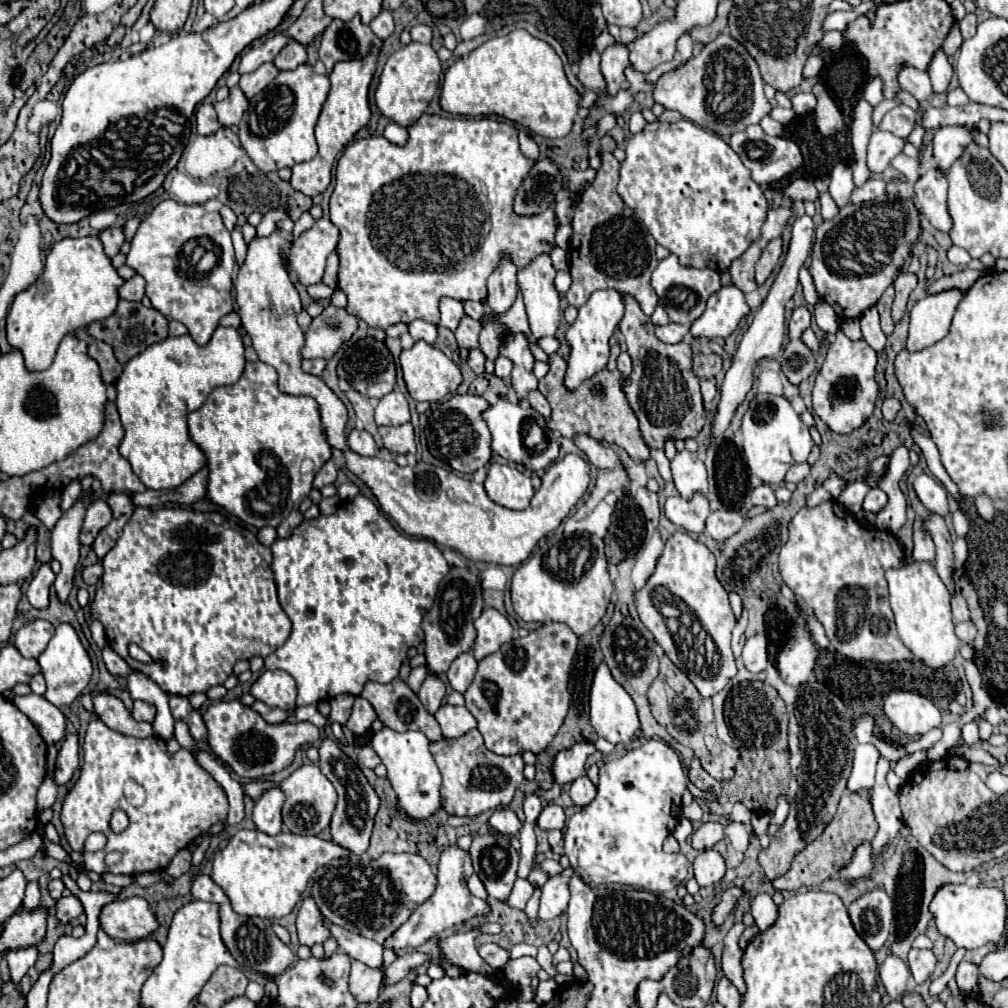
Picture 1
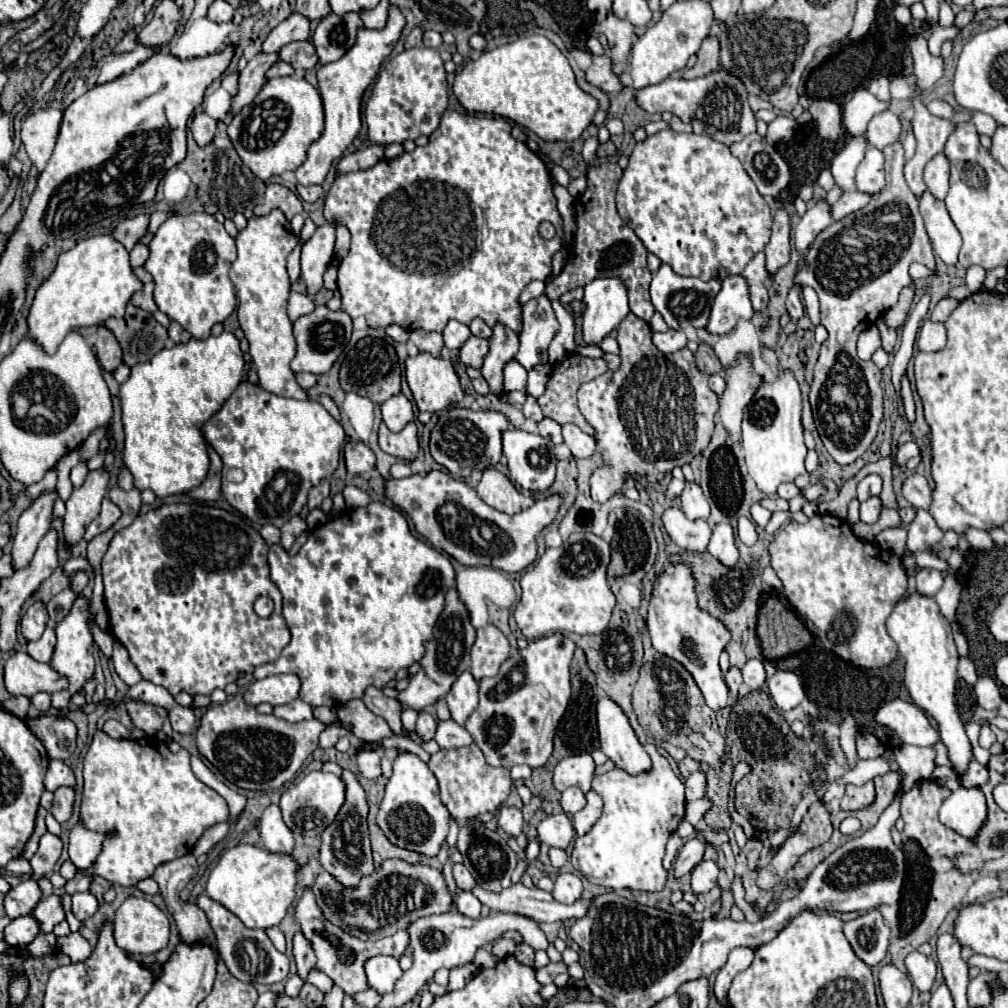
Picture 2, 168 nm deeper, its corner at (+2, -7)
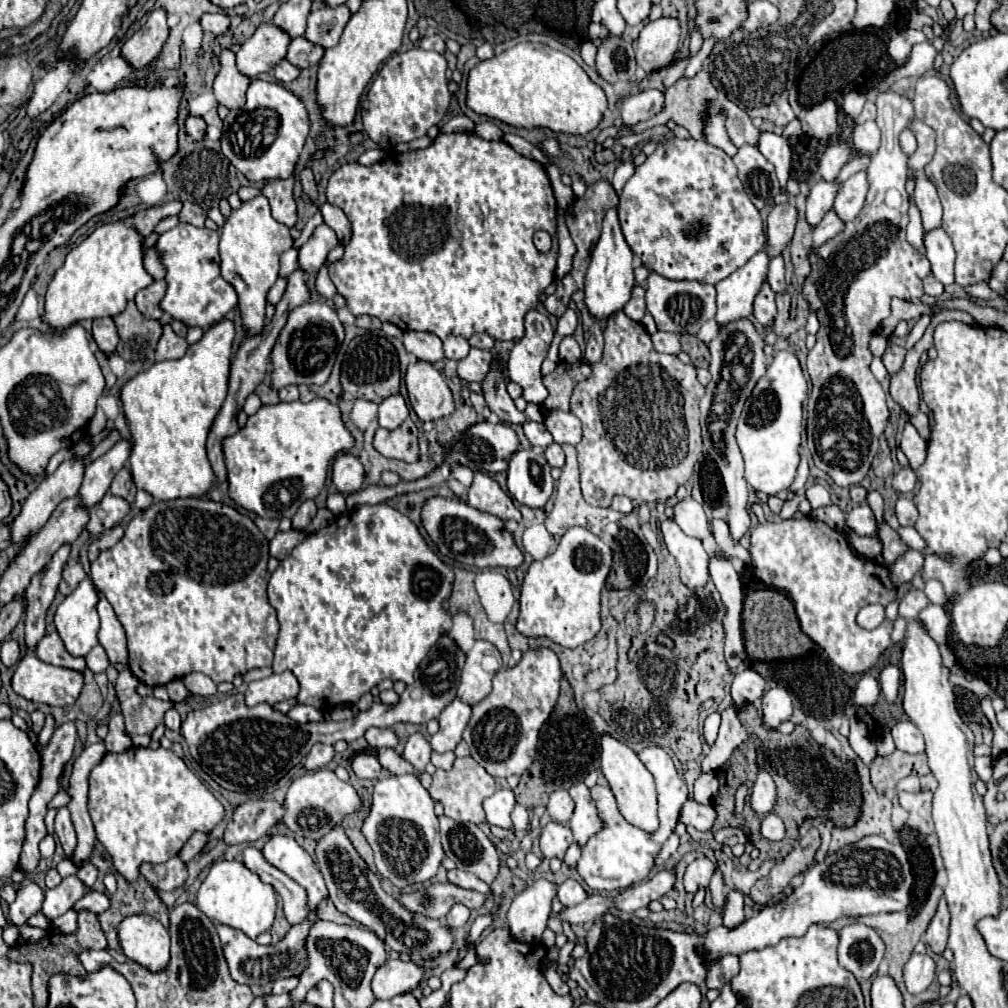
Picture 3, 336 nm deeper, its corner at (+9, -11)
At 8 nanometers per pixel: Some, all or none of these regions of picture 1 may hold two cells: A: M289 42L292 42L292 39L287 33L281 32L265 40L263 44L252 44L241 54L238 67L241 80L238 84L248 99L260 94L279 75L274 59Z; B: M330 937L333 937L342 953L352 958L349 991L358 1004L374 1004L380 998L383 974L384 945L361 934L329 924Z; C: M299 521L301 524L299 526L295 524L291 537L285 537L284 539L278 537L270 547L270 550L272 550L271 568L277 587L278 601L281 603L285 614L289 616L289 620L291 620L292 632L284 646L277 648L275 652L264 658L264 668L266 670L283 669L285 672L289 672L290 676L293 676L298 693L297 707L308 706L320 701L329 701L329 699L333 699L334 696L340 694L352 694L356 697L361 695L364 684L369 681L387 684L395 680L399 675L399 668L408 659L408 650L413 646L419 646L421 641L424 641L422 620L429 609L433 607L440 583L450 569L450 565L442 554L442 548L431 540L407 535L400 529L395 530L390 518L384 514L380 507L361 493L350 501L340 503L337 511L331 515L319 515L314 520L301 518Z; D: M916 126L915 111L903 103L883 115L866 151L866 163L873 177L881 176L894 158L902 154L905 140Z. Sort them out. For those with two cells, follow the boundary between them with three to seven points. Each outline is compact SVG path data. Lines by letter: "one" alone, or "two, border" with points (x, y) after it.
A: two, border (273, 61), (264, 61), (254, 71), (241, 75)
B: two, border (352, 961), (358, 960), (382, 971)
C: one
D: two, border (878, 131), (891, 131), (904, 140)

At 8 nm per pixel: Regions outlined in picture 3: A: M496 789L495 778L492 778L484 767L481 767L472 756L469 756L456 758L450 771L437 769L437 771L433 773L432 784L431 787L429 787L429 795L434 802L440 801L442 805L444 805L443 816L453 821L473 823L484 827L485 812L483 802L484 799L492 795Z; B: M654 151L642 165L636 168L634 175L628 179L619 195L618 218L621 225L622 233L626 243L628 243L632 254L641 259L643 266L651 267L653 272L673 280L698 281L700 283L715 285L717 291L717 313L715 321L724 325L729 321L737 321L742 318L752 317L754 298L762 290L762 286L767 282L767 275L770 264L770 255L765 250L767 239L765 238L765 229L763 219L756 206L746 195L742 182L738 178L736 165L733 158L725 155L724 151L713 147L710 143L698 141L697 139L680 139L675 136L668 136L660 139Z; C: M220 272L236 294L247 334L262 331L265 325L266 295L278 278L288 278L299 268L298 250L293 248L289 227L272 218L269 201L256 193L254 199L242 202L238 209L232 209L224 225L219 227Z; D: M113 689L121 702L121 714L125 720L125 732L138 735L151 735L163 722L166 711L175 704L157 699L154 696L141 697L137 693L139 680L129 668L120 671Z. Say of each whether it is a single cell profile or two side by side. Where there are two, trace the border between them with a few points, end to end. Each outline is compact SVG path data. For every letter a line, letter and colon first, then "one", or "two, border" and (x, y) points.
A: one
B: two, border (764, 250), (758, 250), (743, 264), (714, 284)
C: two, border (292, 248), (288, 248), (278, 259), (277, 275), (279, 277)
D: one

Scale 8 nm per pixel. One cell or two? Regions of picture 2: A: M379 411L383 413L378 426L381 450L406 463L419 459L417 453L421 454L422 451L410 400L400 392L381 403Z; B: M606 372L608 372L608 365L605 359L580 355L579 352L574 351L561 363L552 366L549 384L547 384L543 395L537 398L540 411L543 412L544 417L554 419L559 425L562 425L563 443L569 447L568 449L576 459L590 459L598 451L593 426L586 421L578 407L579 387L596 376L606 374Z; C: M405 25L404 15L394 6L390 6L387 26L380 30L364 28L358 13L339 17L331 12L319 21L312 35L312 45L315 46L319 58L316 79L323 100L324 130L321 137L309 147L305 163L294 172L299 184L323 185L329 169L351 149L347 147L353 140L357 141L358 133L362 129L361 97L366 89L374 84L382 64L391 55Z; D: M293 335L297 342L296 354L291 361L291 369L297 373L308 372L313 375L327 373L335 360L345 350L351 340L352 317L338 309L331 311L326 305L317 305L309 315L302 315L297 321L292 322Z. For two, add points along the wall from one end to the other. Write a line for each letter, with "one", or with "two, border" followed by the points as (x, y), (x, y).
A: two, border (412, 422), (408, 422), (397, 431), (392, 431), (381, 423)
B: two, border (562, 426), (572, 423), (593, 436)
C: two, border (363, 28), (356, 33), (354, 45), (345, 54), (336, 60), (319, 65)
D: one

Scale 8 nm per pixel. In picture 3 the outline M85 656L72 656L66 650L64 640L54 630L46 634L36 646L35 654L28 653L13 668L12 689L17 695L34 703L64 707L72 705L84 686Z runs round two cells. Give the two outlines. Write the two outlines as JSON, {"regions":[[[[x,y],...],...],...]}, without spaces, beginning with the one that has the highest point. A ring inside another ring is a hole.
{"regions":[[[[54,630],[50,634],[46,634],[36,646],[35,655],[45,663],[57,665],[57,667],[66,667],[67,669],[75,669],[75,671],[84,672],[87,668],[85,656],[72,656],[66,650],[64,640],[60,634]]],[[[31,653],[24,655],[19,660],[19,663],[15,665],[13,671],[14,673],[11,677],[13,691],[17,695],[34,703],[59,707],[72,705],[80,696],[80,692],[84,686],[83,672],[45,663],[38,656]]]]}

